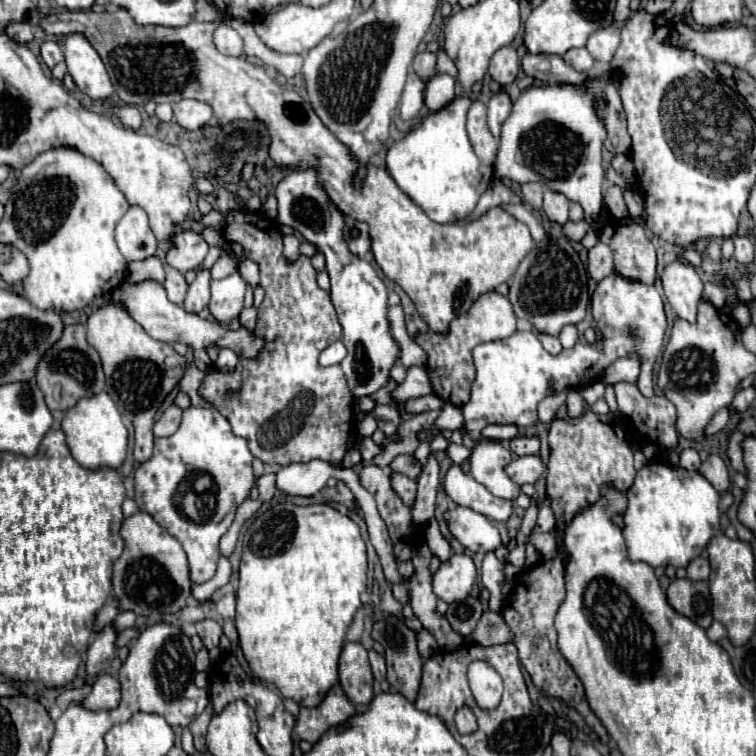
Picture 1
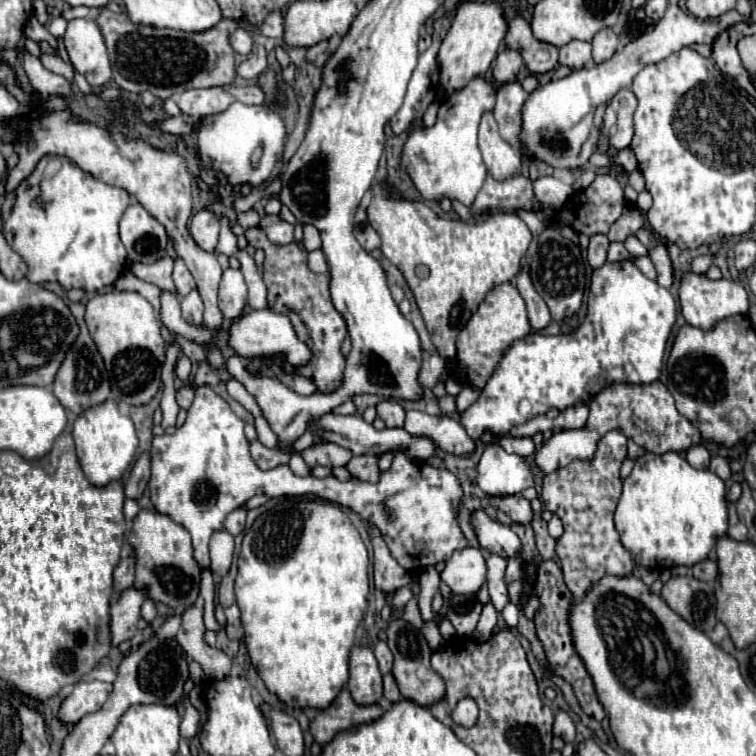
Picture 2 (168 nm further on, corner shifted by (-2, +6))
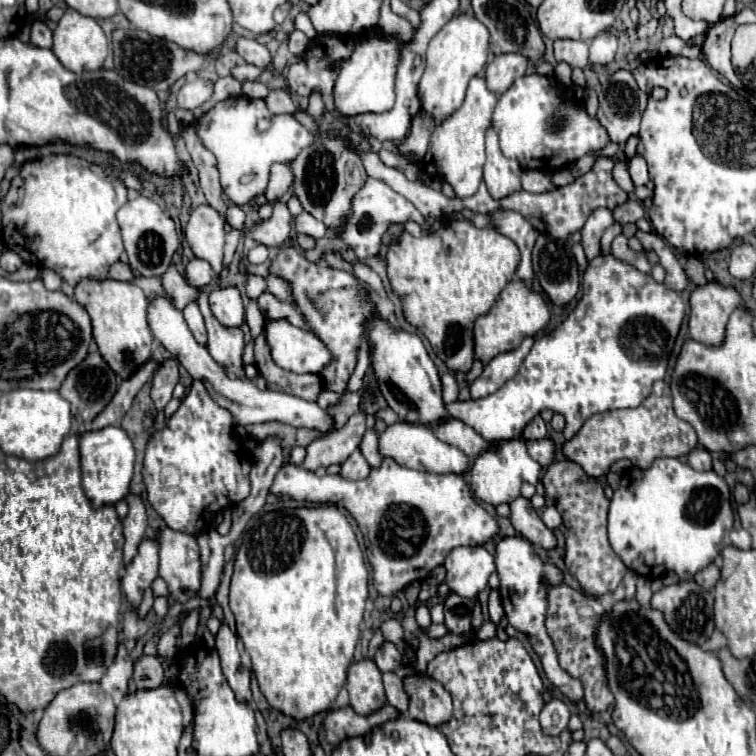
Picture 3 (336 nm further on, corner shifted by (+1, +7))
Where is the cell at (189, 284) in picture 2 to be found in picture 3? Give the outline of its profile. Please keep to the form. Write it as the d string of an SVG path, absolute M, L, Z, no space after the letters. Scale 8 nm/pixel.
M194 258L194 260L188 262L188 266L186 266L186 280L192 286L196 286L196 288L202 288L206 284L214 284L214 282L218 284L220 282L220 278L212 270L212 266L206 260L198 260L198 258Z

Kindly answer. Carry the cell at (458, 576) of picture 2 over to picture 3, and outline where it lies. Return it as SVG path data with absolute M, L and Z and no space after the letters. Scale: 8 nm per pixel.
M484 546L454 548L446 558L446 584L464 598L474 598L488 586L488 576L496 570L494 556Z

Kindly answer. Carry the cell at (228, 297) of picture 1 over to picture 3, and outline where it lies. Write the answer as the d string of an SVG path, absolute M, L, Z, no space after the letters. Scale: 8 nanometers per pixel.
M218 288L208 296L214 318L226 328L238 328L244 322L244 306L238 288Z

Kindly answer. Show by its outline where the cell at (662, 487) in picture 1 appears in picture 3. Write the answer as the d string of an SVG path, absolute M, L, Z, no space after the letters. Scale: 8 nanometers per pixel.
M656 458L650 468L630 468L614 492L608 512L608 540L618 558L632 572L646 578L660 578L664 572L676 572L680 580L692 580L694 574L730 546L730 530L734 524L734 514L730 506L730 488L724 478L714 470L696 472L686 462L678 458Z

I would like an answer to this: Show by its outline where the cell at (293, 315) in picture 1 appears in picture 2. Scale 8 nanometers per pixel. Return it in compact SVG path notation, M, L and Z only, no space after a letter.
M259 227L247 229L245 237L249 241L249 245L253 247L261 247L265 251L265 263L263 263L263 281L267 285L267 301L269 301L269 309L279 311L281 305L289 307L291 311L295 311L303 323L309 327L309 335L311 339L319 341L323 337L323 327L325 321L331 321L331 379L311 379L317 385L317 391L335 391L339 387L339 381L343 377L343 365L345 365L345 357L341 355L341 341L347 335L347 327L343 317L337 313L337 309L331 303L329 297L329 275L317 275L313 271L309 271L307 267L307 251L297 245L297 243L289 243L289 245L275 245L267 239L265 231Z

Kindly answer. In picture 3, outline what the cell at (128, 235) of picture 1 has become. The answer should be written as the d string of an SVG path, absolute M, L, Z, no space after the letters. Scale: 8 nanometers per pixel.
M136 196L118 210L118 224L130 266L140 272L140 276L162 276L172 264L172 256L180 246L174 220L152 198Z

